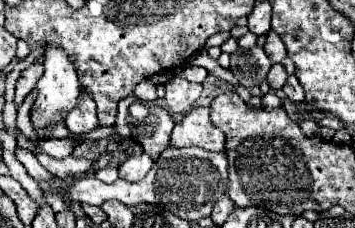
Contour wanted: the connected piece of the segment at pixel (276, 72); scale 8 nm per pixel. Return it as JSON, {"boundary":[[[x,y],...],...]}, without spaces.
{"boundary":[[[274,63],[266,79],[268,79],[268,85],[270,85],[274,91],[278,91],[278,89],[282,89],[282,87],[284,87],[284,83],[286,83],[286,77],[288,77],[286,69],[284,69],[280,63]]]}

